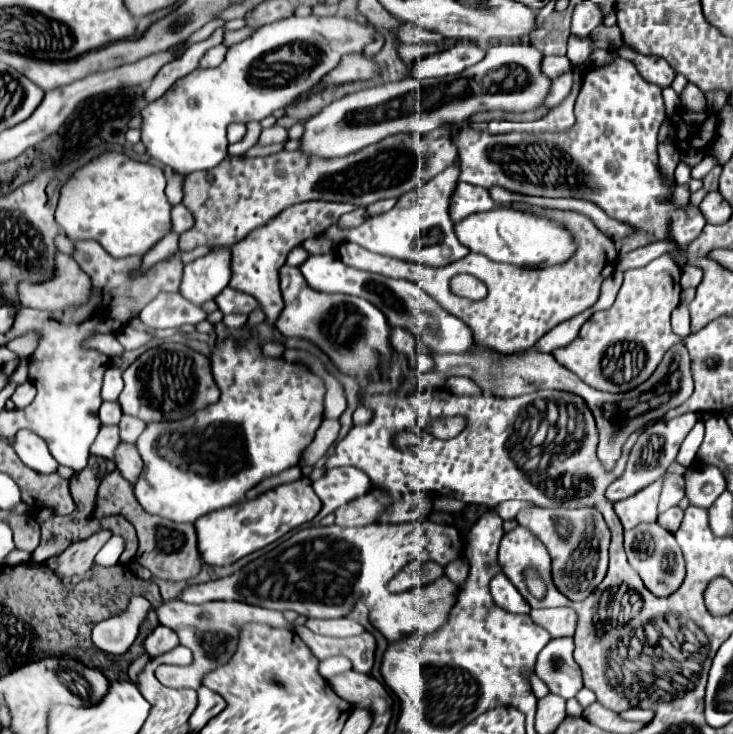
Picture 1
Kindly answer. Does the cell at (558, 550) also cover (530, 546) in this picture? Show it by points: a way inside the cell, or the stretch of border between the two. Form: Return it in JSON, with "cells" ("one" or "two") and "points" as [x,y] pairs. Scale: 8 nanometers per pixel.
{"cells":"two","points":[[520,525],[530,530],[545,545],[551,559],[553,584],[563,596],[566,596],[566,599],[572,601]]}

